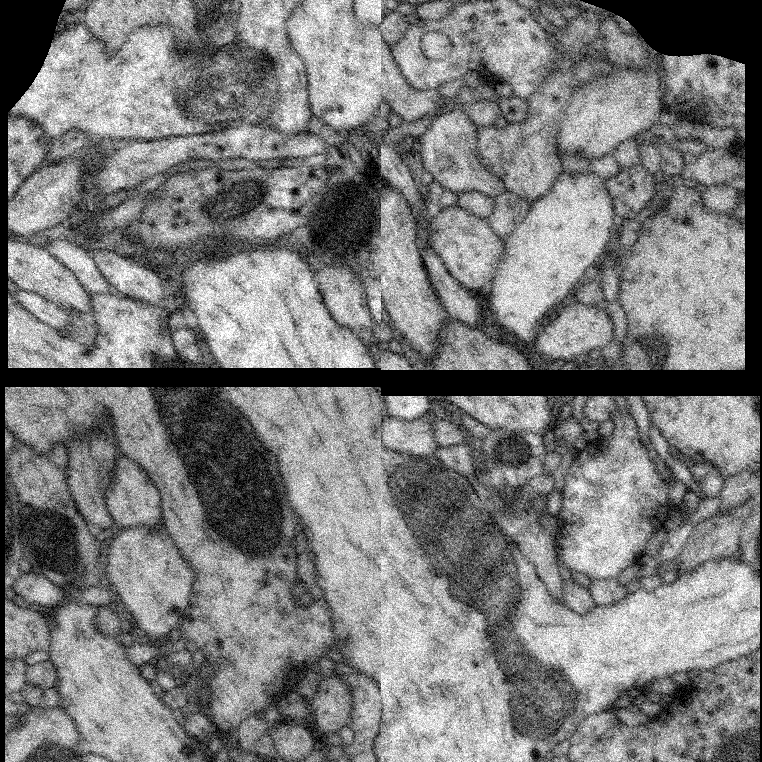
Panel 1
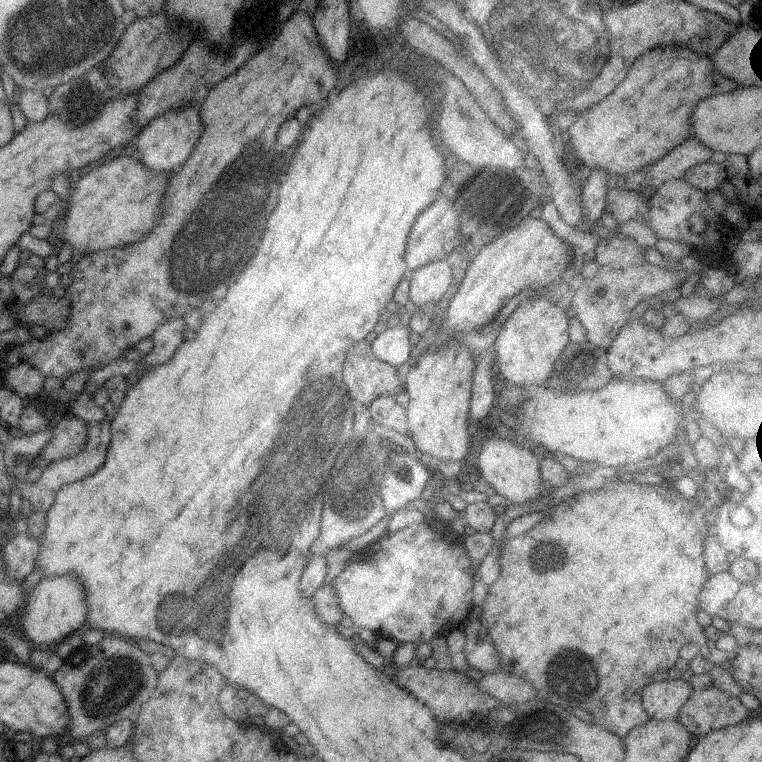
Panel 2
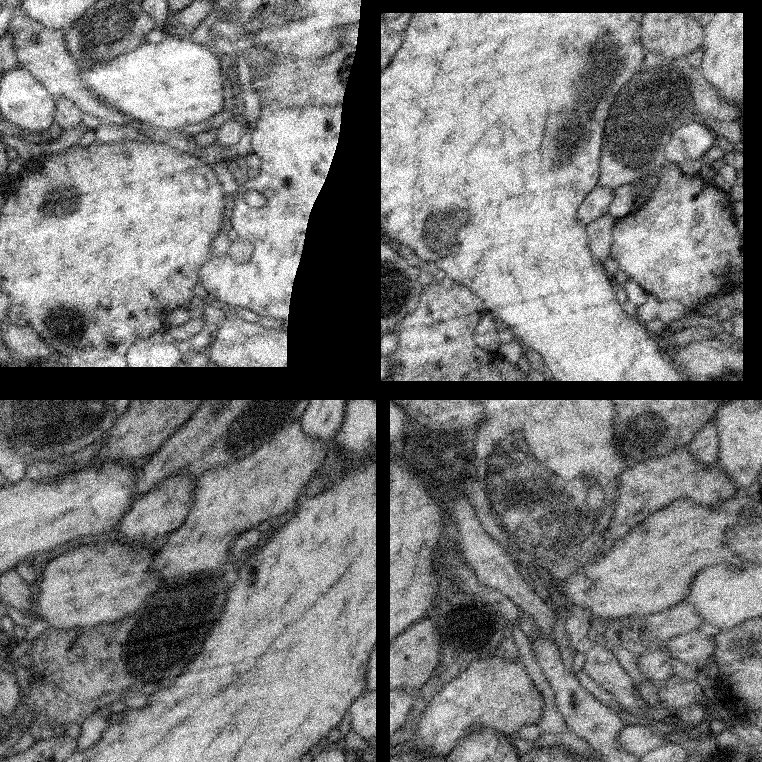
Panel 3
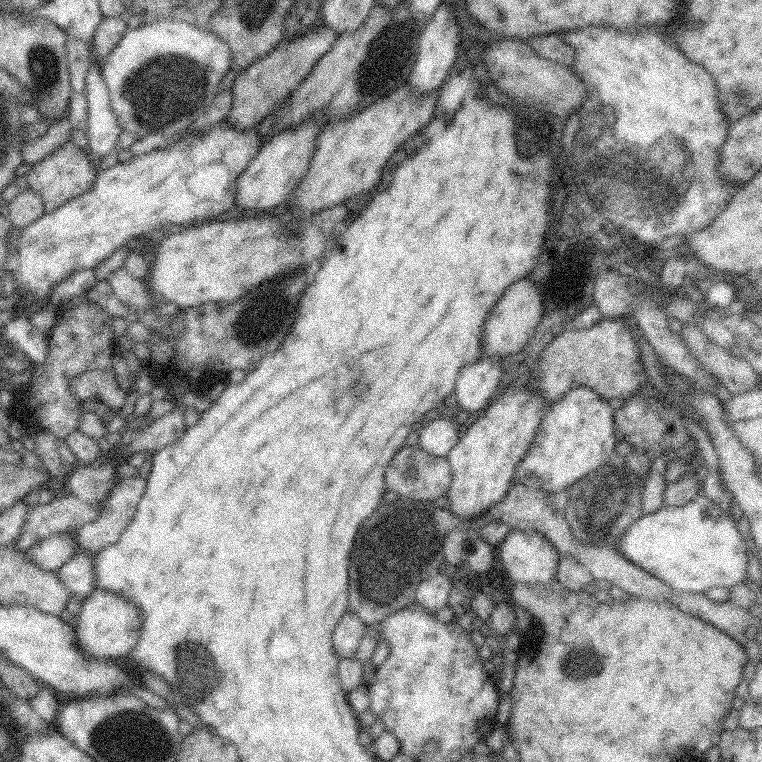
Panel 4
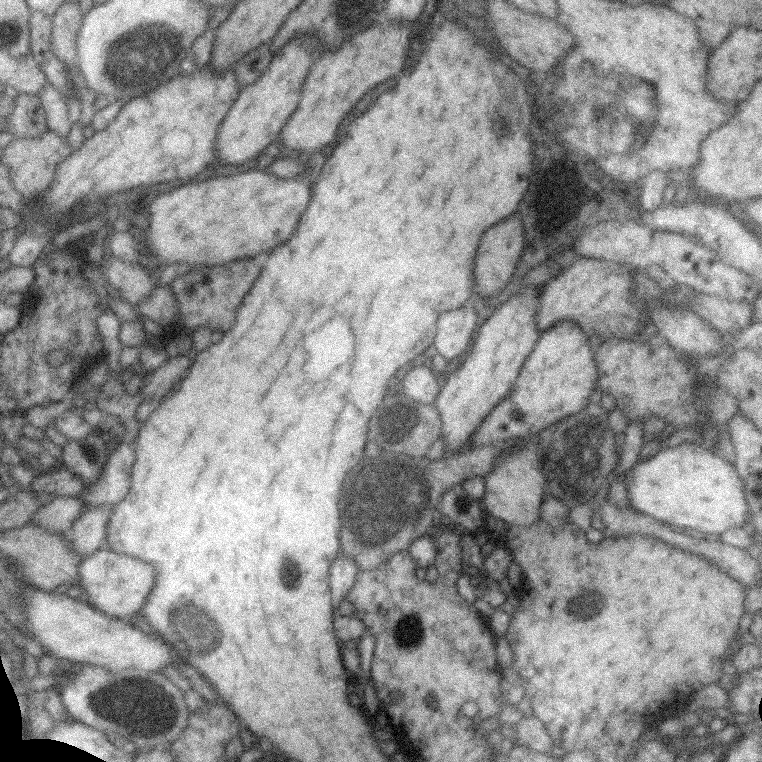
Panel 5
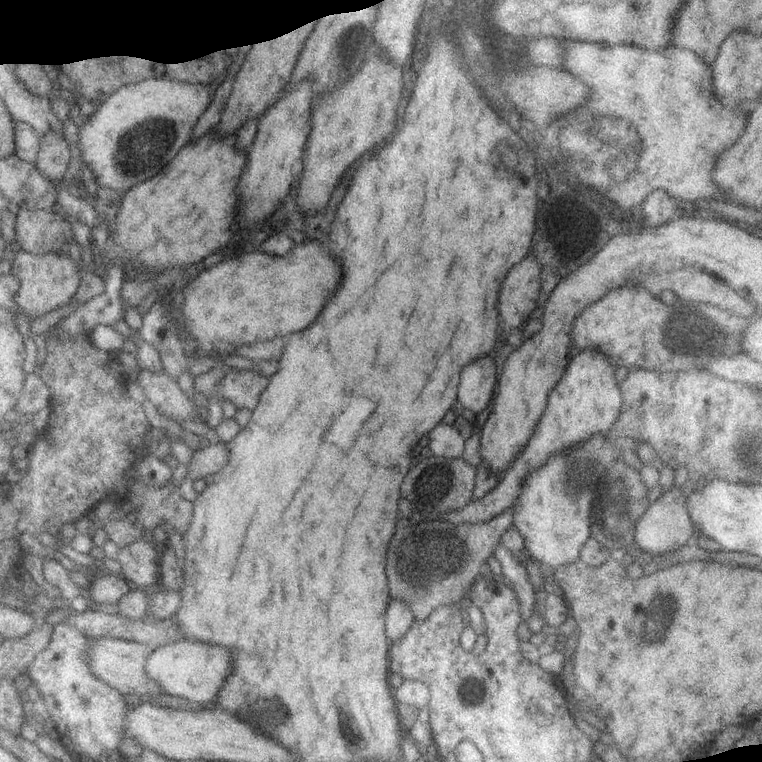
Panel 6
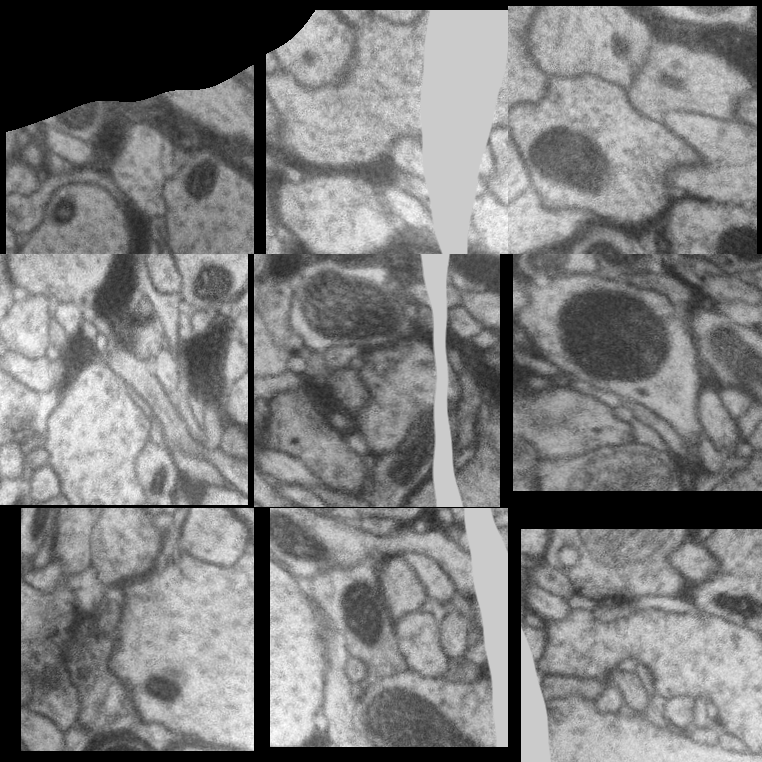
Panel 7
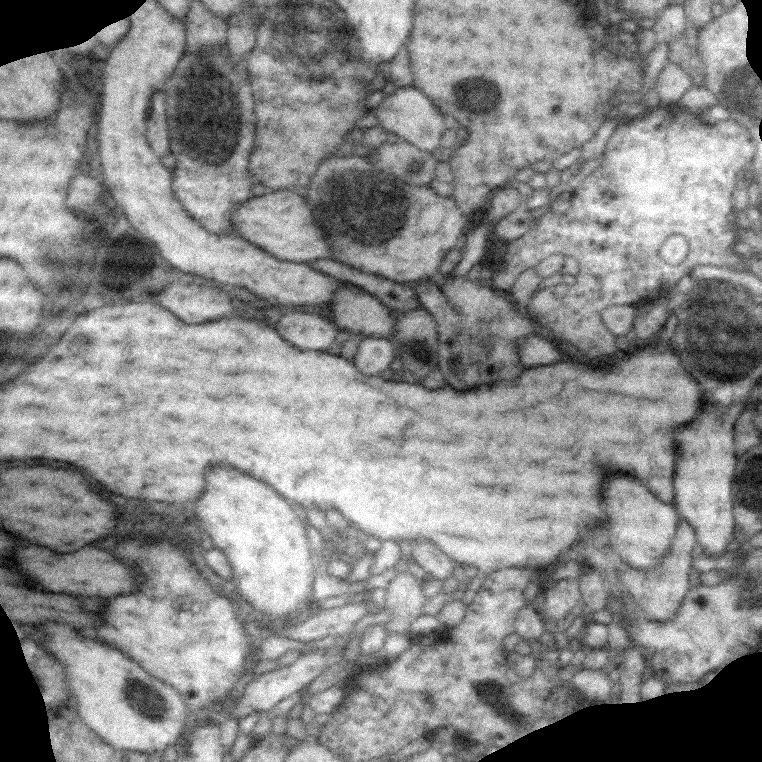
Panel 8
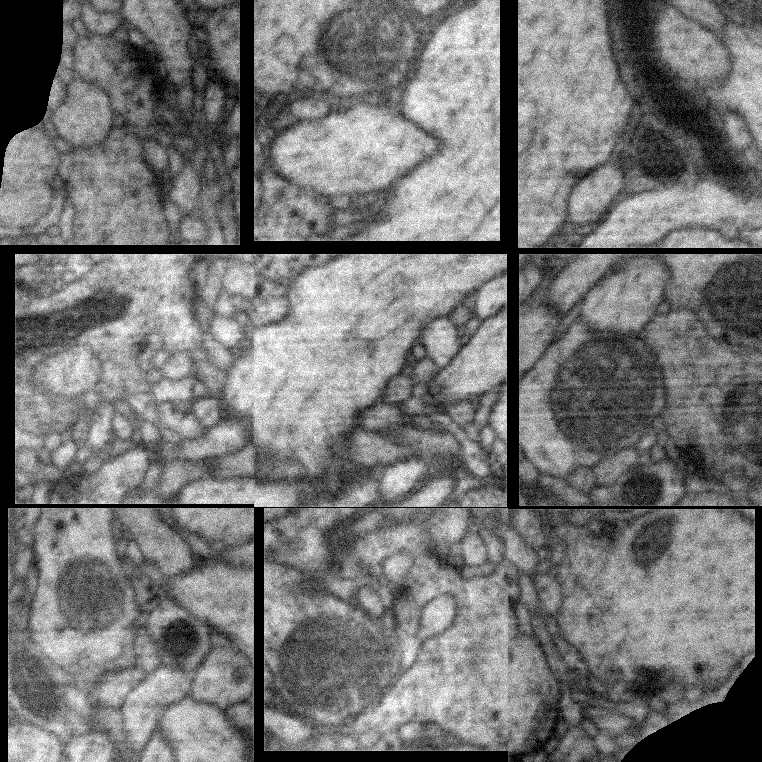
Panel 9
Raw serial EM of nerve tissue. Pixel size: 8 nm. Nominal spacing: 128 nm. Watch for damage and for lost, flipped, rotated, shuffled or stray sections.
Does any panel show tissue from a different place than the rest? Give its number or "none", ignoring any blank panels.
7

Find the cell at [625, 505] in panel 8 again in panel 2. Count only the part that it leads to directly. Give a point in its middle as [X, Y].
[58, 606]

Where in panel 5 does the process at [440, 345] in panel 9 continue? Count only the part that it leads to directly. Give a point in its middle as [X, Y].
[421, 385]

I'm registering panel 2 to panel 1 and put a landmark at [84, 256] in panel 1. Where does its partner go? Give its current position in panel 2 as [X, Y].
[323, 0]

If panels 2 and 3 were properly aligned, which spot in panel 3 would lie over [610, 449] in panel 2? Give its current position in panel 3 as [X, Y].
[131, 107]

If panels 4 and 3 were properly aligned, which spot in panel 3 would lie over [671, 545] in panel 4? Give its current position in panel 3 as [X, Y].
[165, 84]

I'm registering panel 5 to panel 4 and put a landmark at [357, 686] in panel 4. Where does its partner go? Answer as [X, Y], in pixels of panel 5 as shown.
[351, 641]

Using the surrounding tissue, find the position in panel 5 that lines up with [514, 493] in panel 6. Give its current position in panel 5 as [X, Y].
[478, 443]

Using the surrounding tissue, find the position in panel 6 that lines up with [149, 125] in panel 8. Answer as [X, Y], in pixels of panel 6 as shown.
[712, 276]

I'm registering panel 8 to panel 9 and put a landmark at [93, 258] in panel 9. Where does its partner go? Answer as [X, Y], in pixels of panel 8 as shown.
[454, 729]

